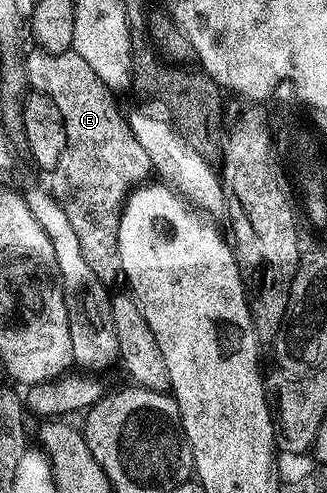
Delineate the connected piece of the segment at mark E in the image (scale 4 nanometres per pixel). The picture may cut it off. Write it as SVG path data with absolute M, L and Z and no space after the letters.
M32 49L25 56L25 80L31 90L52 99L66 133L66 146L60 157L70 179L80 189L108 185L108 195L127 195L132 185L145 182L152 173L151 161L129 127L125 114L118 111L113 92L105 86L82 57L69 49L50 53Z

